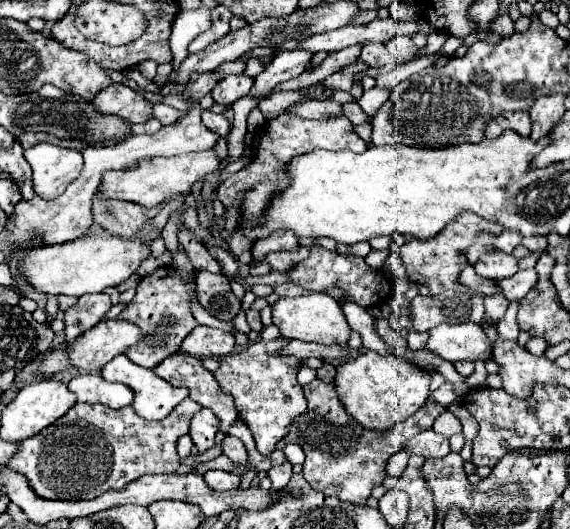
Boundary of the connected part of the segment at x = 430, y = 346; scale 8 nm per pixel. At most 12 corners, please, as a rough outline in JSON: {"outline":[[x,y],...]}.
{"outline":[[474,322],[436,326],[424,348],[452,364],[492,358]]}

